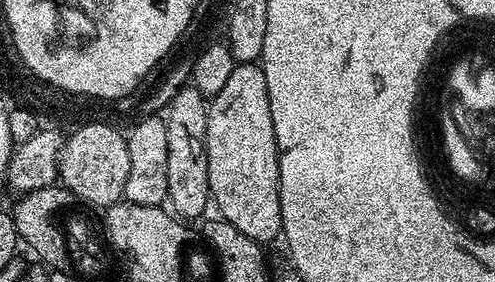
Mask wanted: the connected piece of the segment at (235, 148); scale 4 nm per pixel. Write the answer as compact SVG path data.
M255 63L236 64L233 75L225 82L225 87L217 91L215 97L210 98L207 107L207 162L209 163L209 187L214 208L219 208L218 216L222 220L233 223L241 235L249 235L249 239L260 243L268 243L274 237L278 238L283 232L281 223L281 195L279 194L279 148L277 147L277 135L273 131L273 111L269 111L269 87L265 87L265 75L262 68Z

